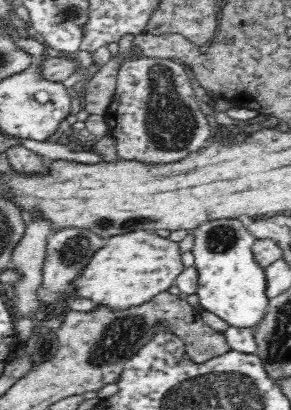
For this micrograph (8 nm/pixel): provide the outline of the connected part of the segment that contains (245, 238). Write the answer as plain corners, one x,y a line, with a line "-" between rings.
214,219
190,231
195,235
192,248
198,270
197,294
201,310
208,311
236,329
256,329
266,316
266,274
256,262
254,238
240,219

